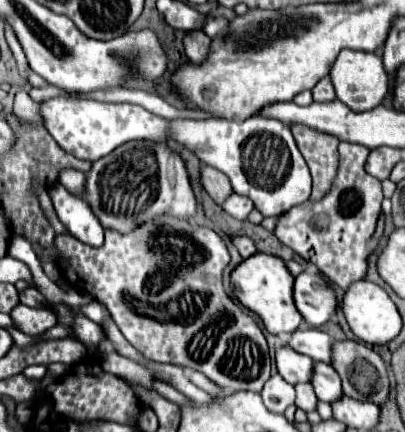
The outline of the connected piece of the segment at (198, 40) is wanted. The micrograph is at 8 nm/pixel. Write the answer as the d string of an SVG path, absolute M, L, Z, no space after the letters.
M191 30L185 40L185 52L193 64L201 64L207 60L207 54L211 50L211 38L203 30Z

